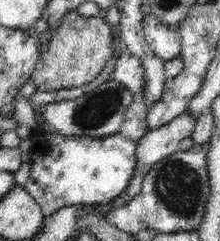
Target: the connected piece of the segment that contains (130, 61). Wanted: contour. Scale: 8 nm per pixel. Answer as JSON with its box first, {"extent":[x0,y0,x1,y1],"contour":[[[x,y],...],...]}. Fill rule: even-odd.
{"extent":[111,47,145,99],"contour":[[[126,47],[121,51],[120,57],[114,66],[111,79],[127,87],[129,92],[133,92],[135,99],[141,99],[142,87],[145,81],[142,61],[131,55]]]}

